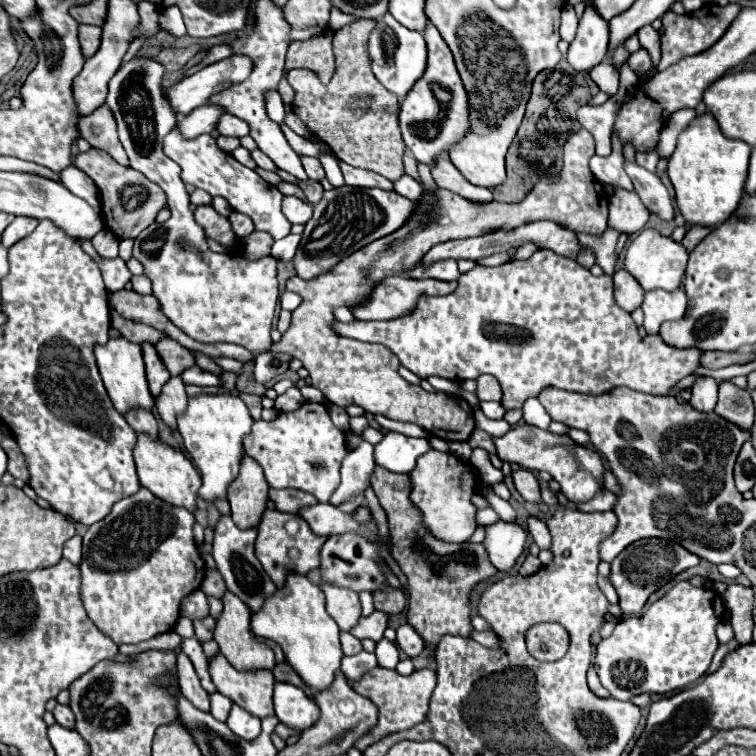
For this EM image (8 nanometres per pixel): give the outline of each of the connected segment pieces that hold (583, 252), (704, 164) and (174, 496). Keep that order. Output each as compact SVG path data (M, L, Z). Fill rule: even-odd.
M580 248L580 252L578 252L578 256L576 256L576 262L580 264L580 266L584 266L584 268L592 268L594 264L596 264L596 256L594 256L594 252L592 250L588 250L588 248Z
M704 112L702 116L696 116L688 124L688 128L680 132L676 150L668 160L668 176L670 176L670 182L672 182L674 192L676 192L676 206L678 206L680 214L684 216L684 220L688 224L718 226L718 224L722 224L730 218L730 214L736 210L736 206L742 198L742 192L744 192L744 182L746 182L746 176L748 176L750 150L752 148L746 142L726 138L720 132L718 122L714 120L714 116L710 112Z
M136 432L136 434L138 434L138 440L134 446L134 462L136 462L140 484L144 488L148 488L154 496L158 496L160 500L174 504L174 506L184 506L190 512L194 512L196 510L196 496L202 486L202 480L200 480L196 466L190 462L190 458L184 452L174 450L172 446L168 446L160 438L154 438L144 432Z

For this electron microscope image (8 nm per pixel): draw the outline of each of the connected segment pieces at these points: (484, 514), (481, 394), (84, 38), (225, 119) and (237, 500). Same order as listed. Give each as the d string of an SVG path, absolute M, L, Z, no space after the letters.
M490 506L486 508L478 509L476 513L476 518L478 518L478 526L488 526L497 522L500 517Z
M480 376L476 382L478 382L476 394L480 400L496 400L496 402L502 400L502 390L494 376Z
M80 26L78 38L80 38L82 54L86 58L90 58L90 56L96 54L96 50L100 46L100 36L102 36L102 28L98 28L98 26Z
M230 114L220 116L220 120L216 124L216 130L222 136L236 136L236 138L248 136L248 124L244 124L244 120L240 120L236 116L230 116Z
M244 454L240 472L232 486L228 486L228 502L232 508L232 520L238 528L256 528L268 502L268 482L260 464Z

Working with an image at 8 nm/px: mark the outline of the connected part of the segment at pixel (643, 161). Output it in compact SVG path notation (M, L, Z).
M658 150L652 152L638 152L636 160L642 168L648 168L650 172L656 172L656 164L658 164Z

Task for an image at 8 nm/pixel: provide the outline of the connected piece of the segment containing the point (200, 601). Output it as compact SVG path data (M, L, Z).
M196 590L192 594L188 594L188 598L182 600L180 606L180 614L190 618L190 620L198 620L202 616L208 616L208 602L206 602L206 594L202 590Z

